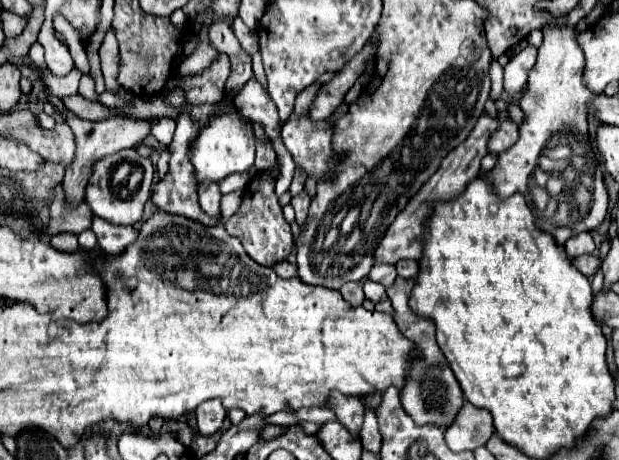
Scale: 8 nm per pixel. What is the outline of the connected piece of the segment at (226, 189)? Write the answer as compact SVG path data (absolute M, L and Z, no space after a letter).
M247 171L243 175L229 175L229 177L223 179L223 183L219 183L219 191L221 191L221 195L227 195L231 191L239 191L239 189L243 189L247 185L247 181L249 181Z

